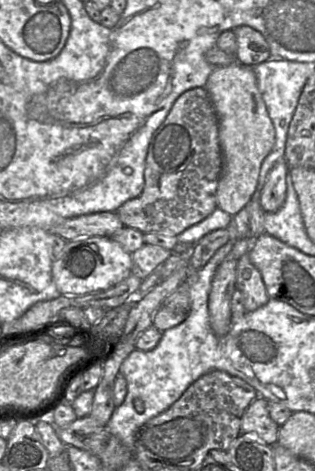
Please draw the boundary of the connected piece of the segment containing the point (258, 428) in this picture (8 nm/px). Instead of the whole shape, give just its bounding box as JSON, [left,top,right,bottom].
[241,396,280,445]

